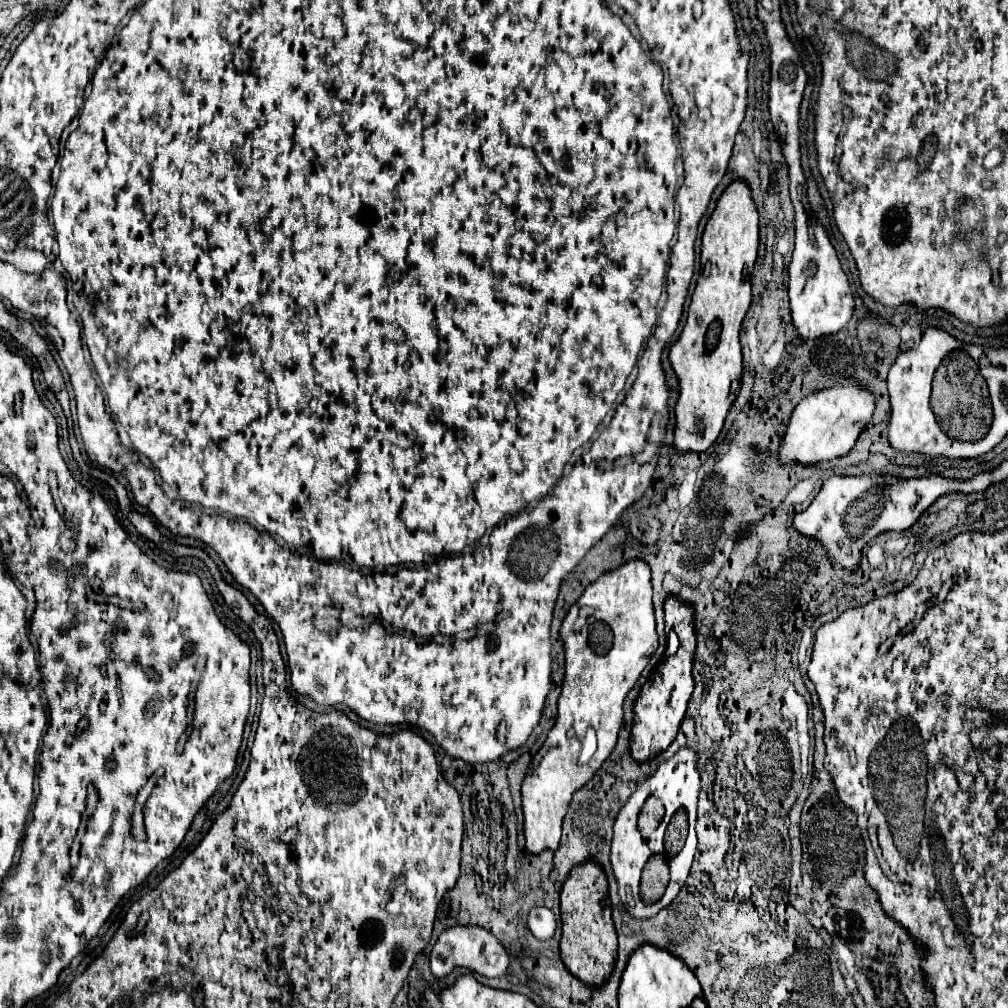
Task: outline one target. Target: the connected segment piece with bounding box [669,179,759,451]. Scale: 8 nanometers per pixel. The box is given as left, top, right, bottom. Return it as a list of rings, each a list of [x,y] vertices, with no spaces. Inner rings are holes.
[[[735,179],[719,197],[717,207],[711,215],[711,219],[705,225],[703,231],[703,245],[701,245],[701,277],[697,281],[695,293],[691,297],[689,305],[689,317],[685,323],[685,329],[681,337],[673,343],[669,351],[669,359],[673,365],[673,371],[679,377],[679,401],[675,407],[677,427],[675,427],[675,449],[679,451],[705,451],[709,449],[715,439],[719,437],[723,429],[725,415],[729,407],[733,405],[739,389],[741,389],[741,377],[743,377],[743,357],[741,357],[741,327],[747,317],[747,311],[751,307],[751,275],[759,259],[759,213],[755,207],[755,201],[751,197],[751,187],[743,179]],[[713,321],[721,323],[721,335],[715,345],[715,349],[707,349],[707,331]]]

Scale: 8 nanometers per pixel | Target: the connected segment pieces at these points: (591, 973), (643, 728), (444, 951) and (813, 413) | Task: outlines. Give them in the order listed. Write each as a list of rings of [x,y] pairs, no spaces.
[[[593,859],[575,865],[561,891],[561,959],[565,967],[587,985],[601,985],[613,971],[617,957],[617,933],[611,919],[607,873]]]
[[[667,597],[663,607],[665,607],[665,629],[667,631],[675,629],[679,637],[679,649],[673,657],[665,657],[665,661],[661,661],[655,667],[653,679],[647,685],[643,685],[641,695],[637,699],[635,723],[631,733],[631,755],[635,757],[635,761],[647,761],[671,745],[685,717],[691,693],[695,689],[693,679],[693,659],[697,649],[697,633],[693,623],[695,609],[691,609],[691,605],[683,605],[679,597]]]
[[[451,927],[431,949],[431,971],[435,977],[445,977],[455,967],[469,967],[485,977],[503,977],[509,973],[511,955],[503,943],[495,941],[495,937],[481,927]]]
[[[859,383],[843,385],[839,389],[823,389],[805,397],[793,411],[783,445],[779,449],[781,463],[799,461],[803,465],[815,465],[819,461],[847,455],[859,439],[865,425],[875,411],[875,395]]]

